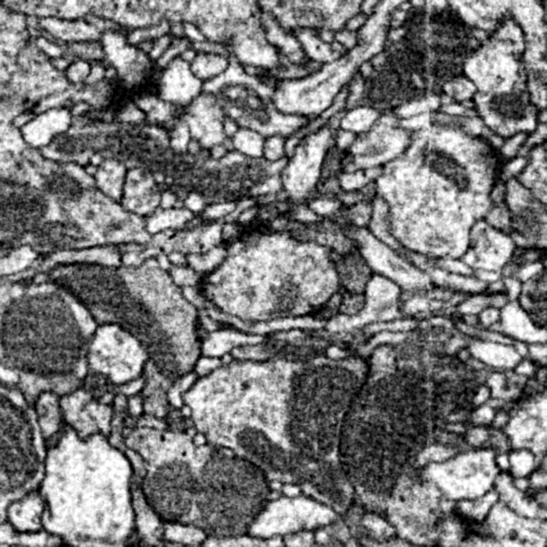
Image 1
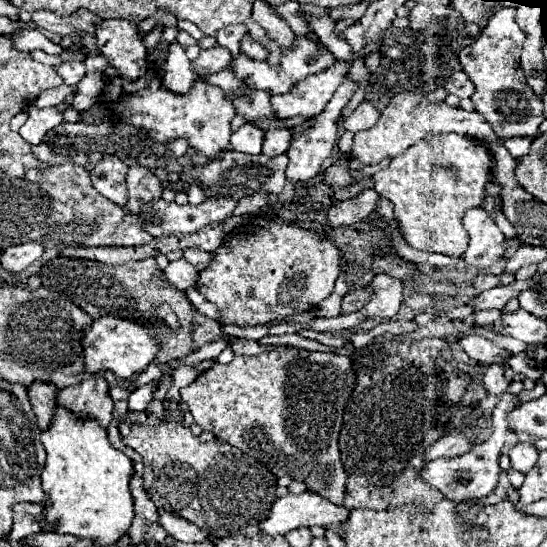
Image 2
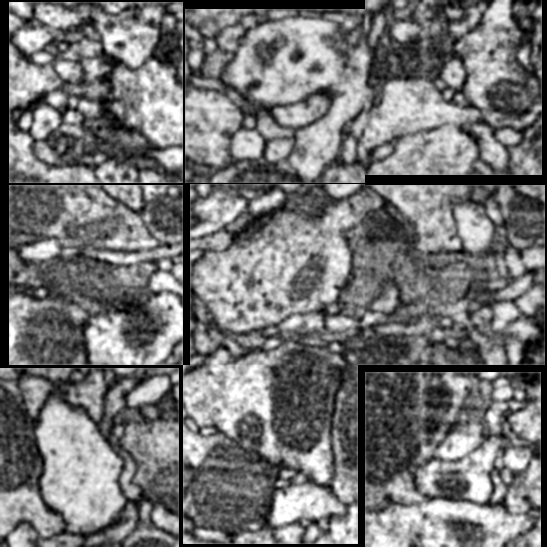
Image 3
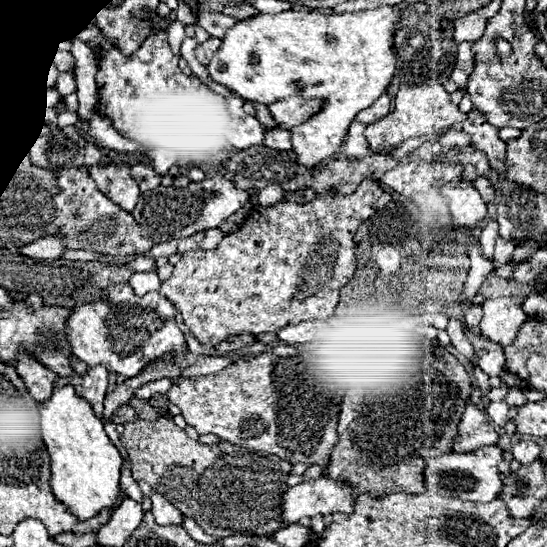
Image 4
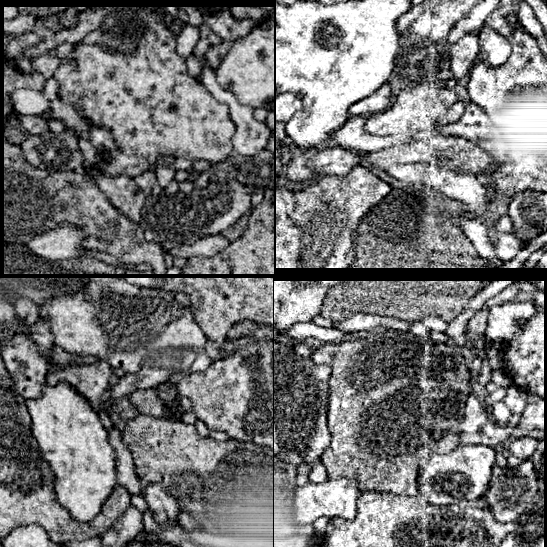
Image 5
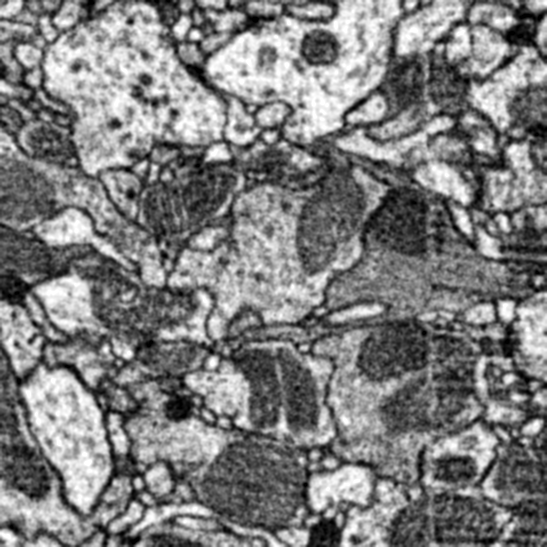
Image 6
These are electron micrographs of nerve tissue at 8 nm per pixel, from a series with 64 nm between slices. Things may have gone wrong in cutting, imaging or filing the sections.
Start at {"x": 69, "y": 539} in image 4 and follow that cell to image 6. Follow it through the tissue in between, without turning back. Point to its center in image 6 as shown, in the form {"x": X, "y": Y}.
{"x": 94, "y": 544}

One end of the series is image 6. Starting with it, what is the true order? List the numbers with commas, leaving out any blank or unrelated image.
6, 5, 4, 3, 2, 1

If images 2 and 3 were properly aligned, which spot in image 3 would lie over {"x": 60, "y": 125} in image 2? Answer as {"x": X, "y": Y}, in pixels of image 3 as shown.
{"x": 68, "y": 127}

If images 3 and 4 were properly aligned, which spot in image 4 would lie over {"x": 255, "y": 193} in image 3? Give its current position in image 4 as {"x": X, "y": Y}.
{"x": 250, "y": 189}

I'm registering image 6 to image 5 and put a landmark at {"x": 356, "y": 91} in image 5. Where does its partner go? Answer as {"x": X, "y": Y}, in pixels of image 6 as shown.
{"x": 349, "y": 102}

